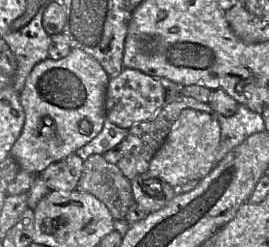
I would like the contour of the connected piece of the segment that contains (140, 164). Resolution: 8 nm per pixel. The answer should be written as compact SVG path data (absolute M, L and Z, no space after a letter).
M182 94L169 95L167 101L155 117L144 122L136 123L130 127L127 136L119 145L103 153L104 159L109 163L115 164L129 180L146 173L153 156L165 142L181 112L186 109L215 114L208 103L202 103Z

